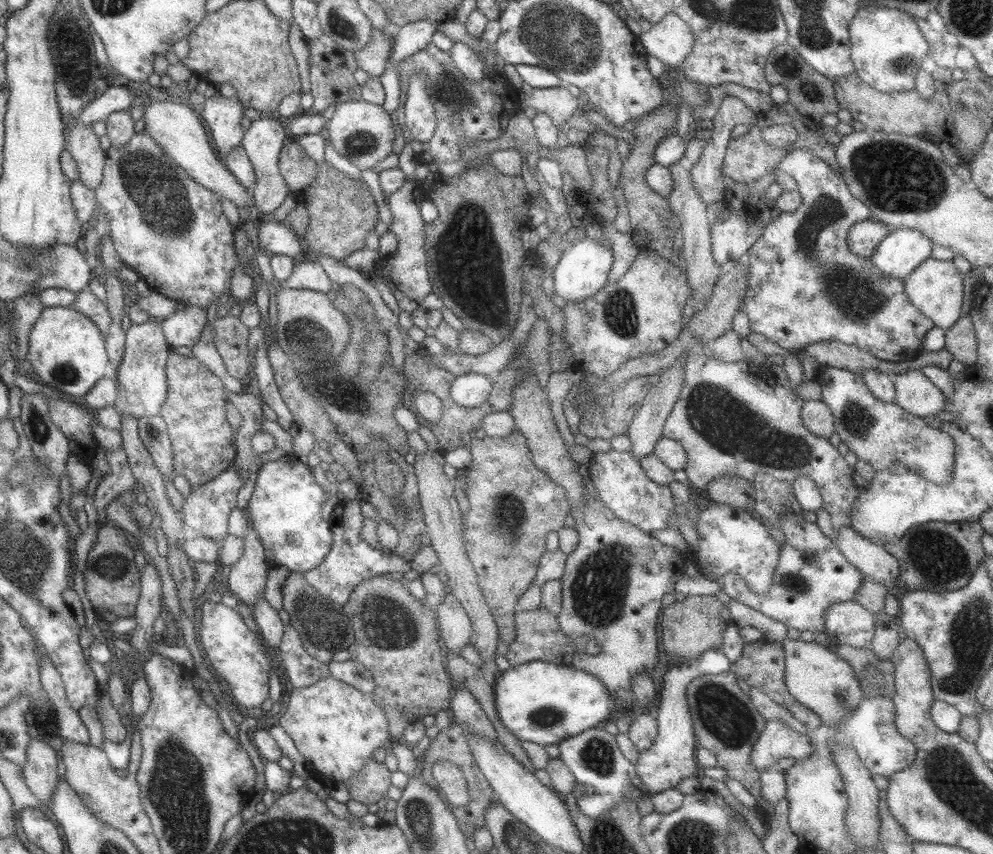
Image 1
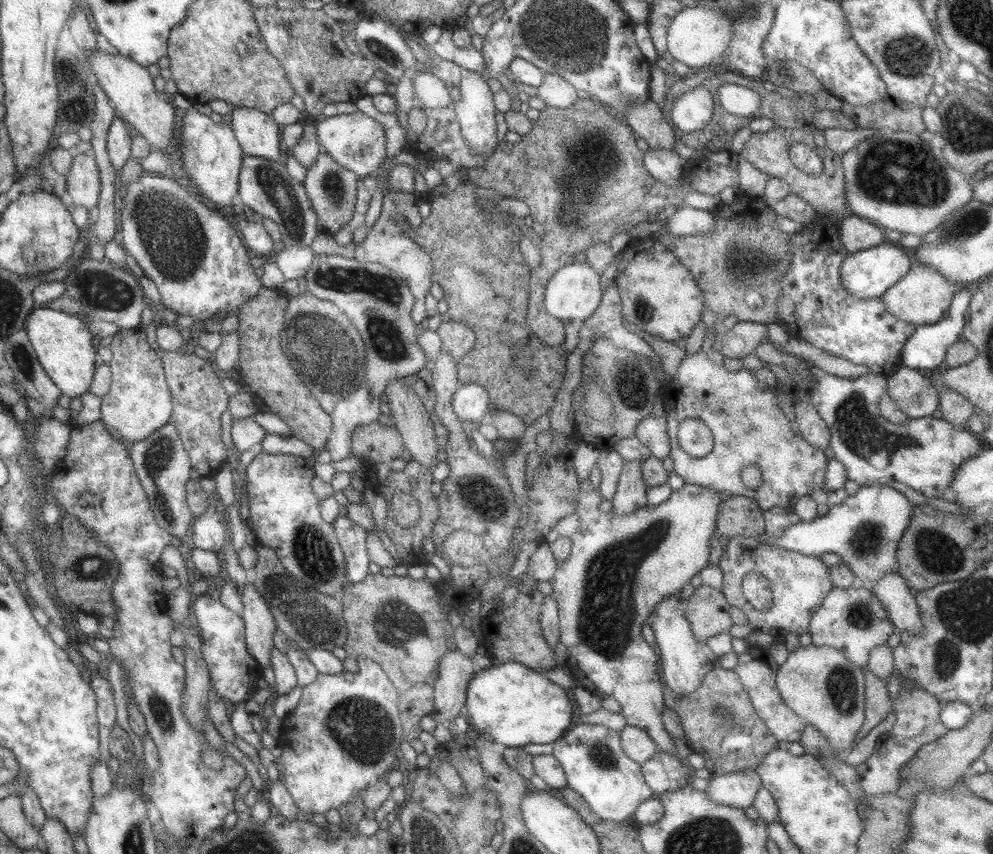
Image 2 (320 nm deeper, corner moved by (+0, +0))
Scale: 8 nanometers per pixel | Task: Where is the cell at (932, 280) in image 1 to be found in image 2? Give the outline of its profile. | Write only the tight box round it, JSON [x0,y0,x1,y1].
[880,261,962,326]

